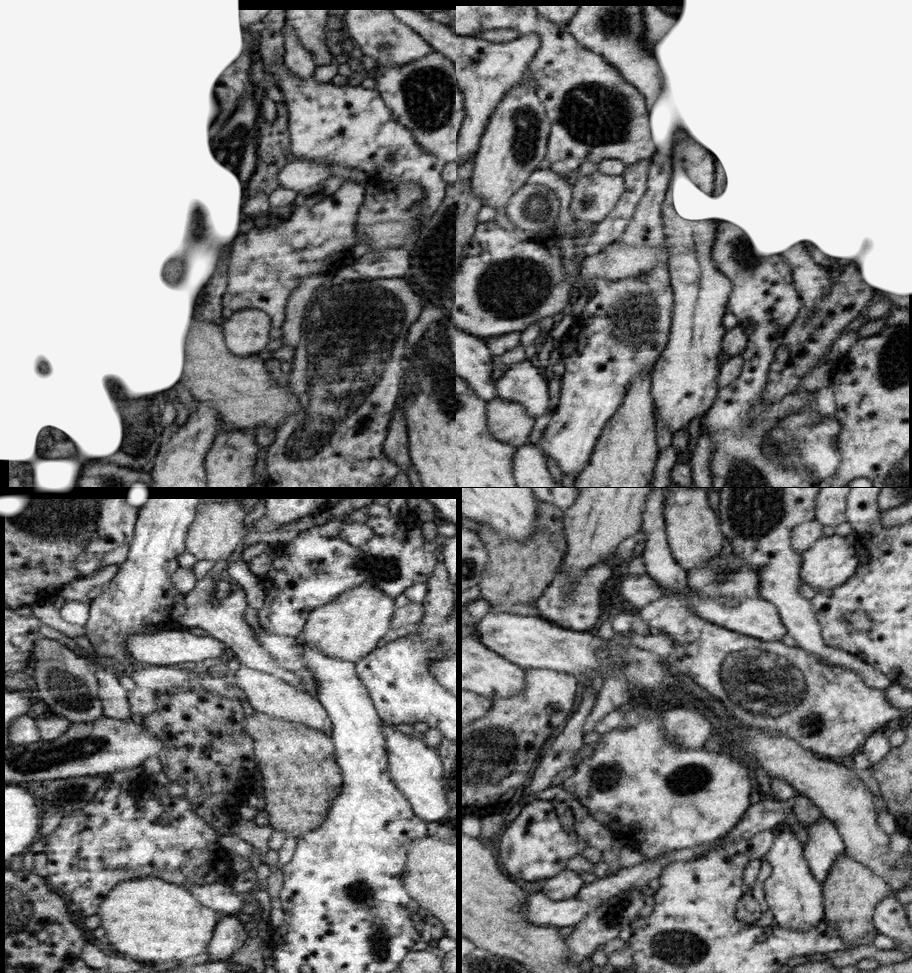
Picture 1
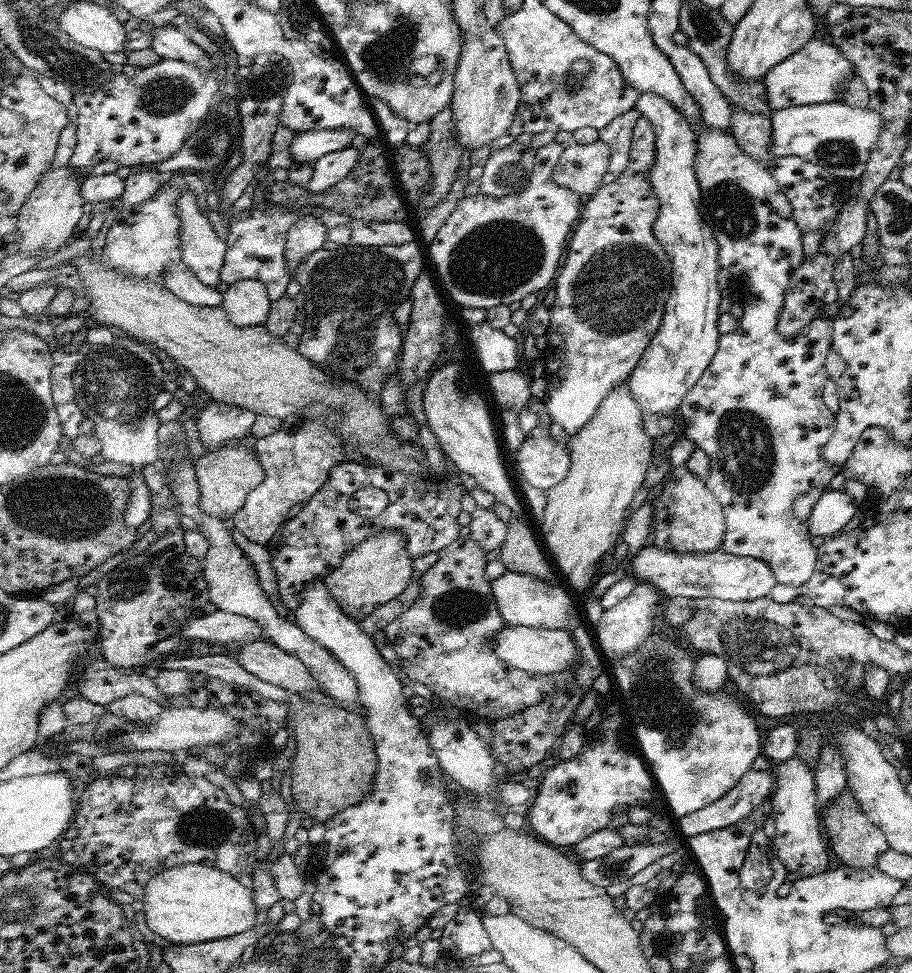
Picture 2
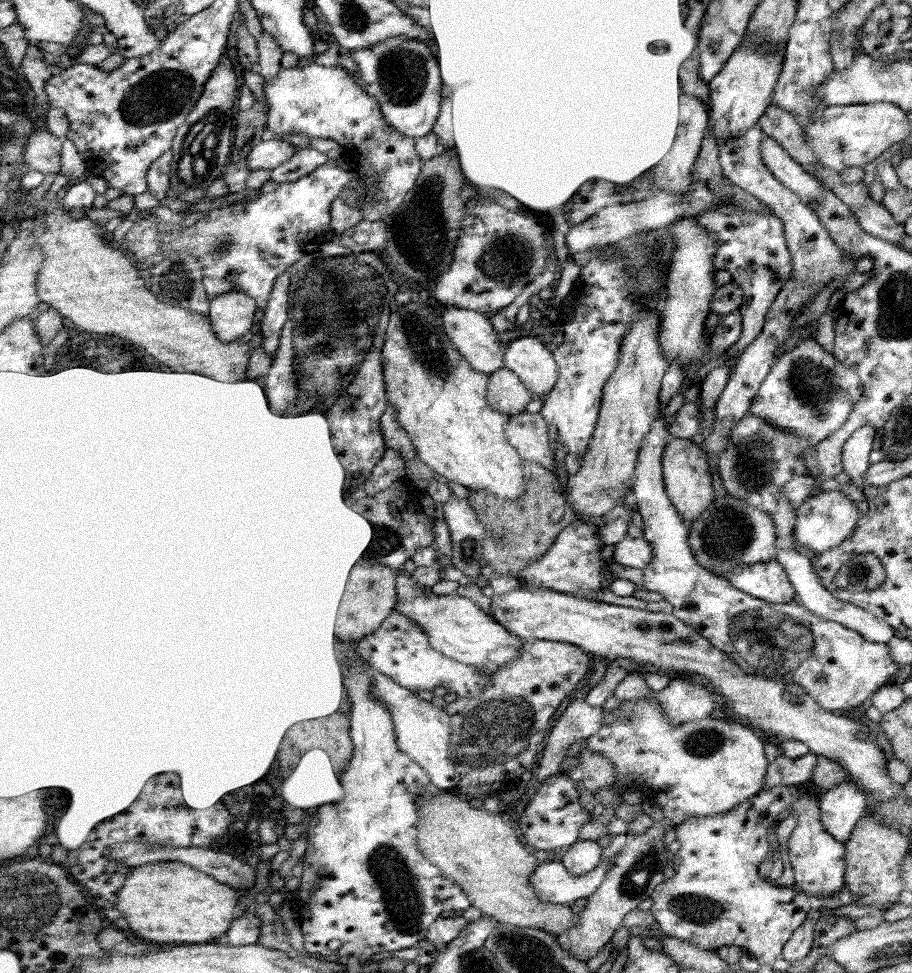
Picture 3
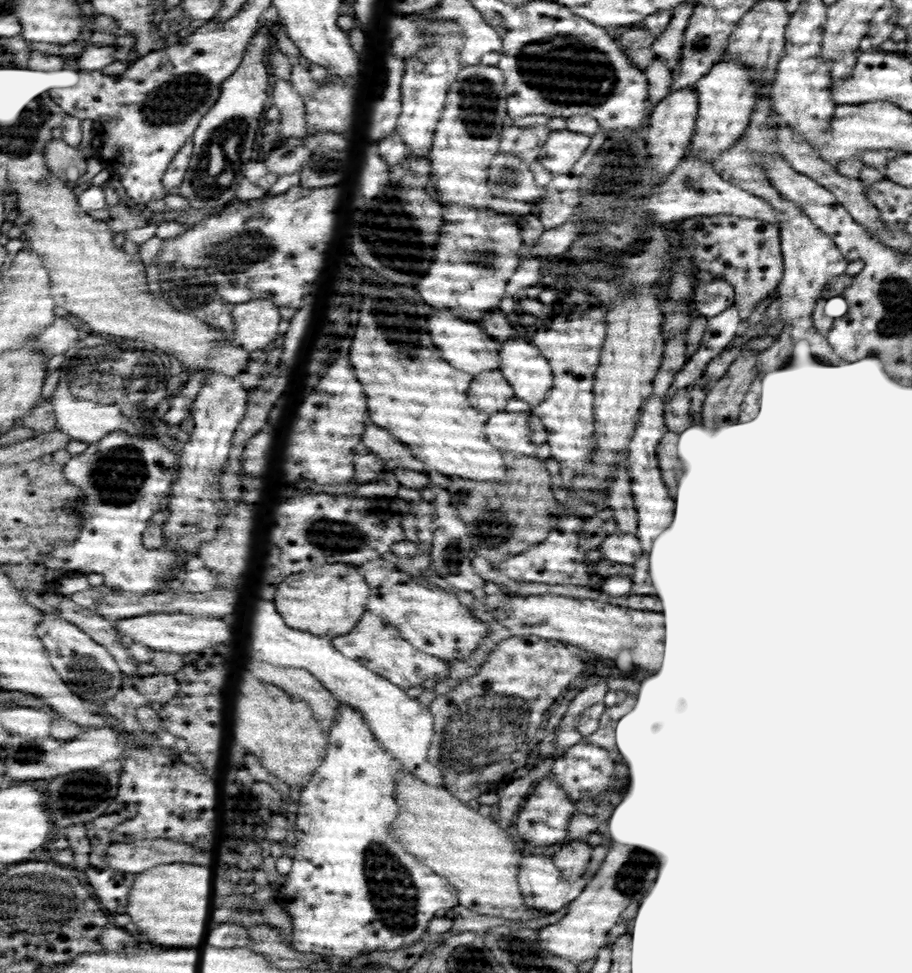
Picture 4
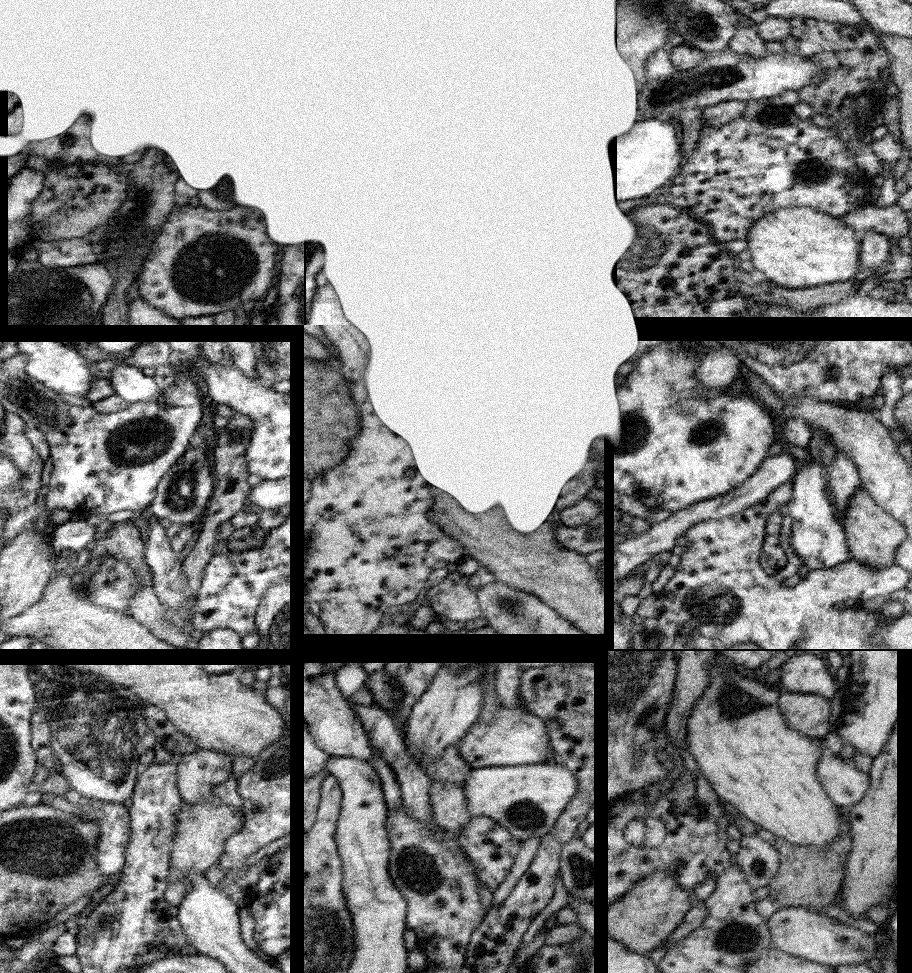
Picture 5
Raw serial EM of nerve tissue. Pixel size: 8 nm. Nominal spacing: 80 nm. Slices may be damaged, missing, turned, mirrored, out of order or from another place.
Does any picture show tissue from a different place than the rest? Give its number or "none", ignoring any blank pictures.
none

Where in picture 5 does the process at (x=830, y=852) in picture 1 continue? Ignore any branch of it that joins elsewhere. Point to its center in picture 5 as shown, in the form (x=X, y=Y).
(x=843, y=477)

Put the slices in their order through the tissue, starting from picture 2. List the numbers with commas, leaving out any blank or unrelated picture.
2, 5, 1, 3, 4

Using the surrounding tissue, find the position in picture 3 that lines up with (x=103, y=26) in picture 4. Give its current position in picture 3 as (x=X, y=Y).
(x=91, y=24)

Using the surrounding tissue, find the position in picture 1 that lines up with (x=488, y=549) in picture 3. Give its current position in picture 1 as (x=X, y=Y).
(x=486, y=574)

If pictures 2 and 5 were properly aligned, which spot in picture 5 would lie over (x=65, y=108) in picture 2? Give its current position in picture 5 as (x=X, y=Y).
(x=41, y=453)

